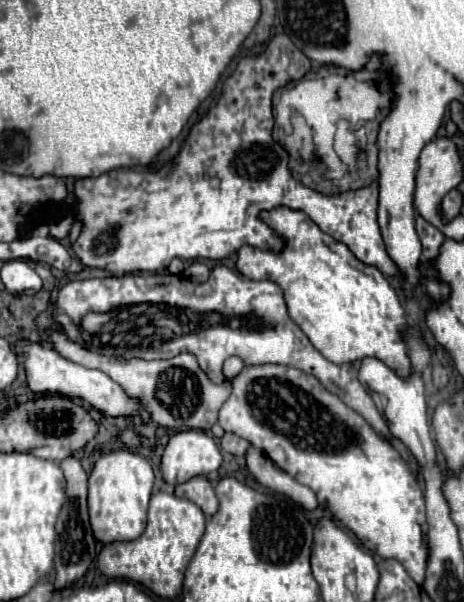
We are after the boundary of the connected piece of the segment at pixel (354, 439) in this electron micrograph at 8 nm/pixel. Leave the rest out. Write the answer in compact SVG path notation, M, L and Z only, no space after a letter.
M284 364L244 366L232 380L232 394L220 408L218 424L226 432L234 432L266 452L276 466L300 484L312 488L318 502L352 530L366 550L384 560L396 558L406 568L408 576L416 584L422 584L428 562L428 524L424 516L424 492L416 482L410 464L358 412L346 406L336 394L328 392L318 378Z

